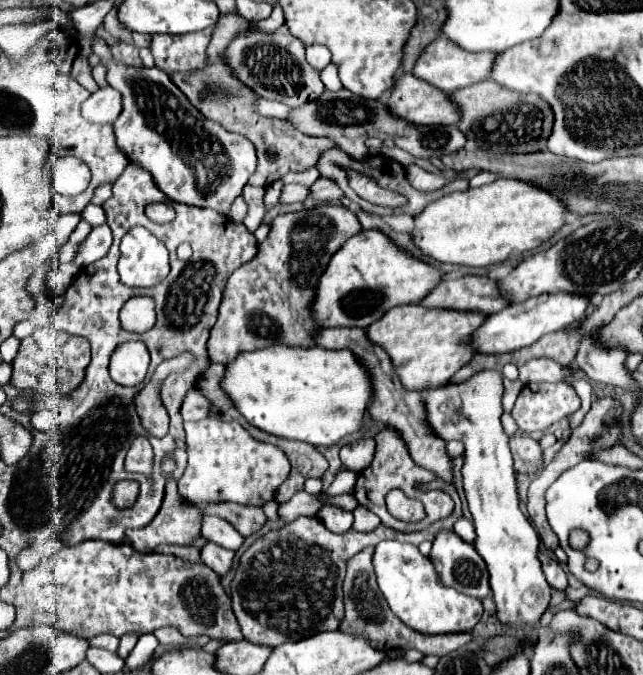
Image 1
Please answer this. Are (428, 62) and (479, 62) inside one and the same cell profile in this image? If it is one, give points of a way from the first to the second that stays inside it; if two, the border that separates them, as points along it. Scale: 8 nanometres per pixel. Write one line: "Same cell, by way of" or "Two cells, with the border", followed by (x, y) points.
Same cell, by way of (453, 65)

